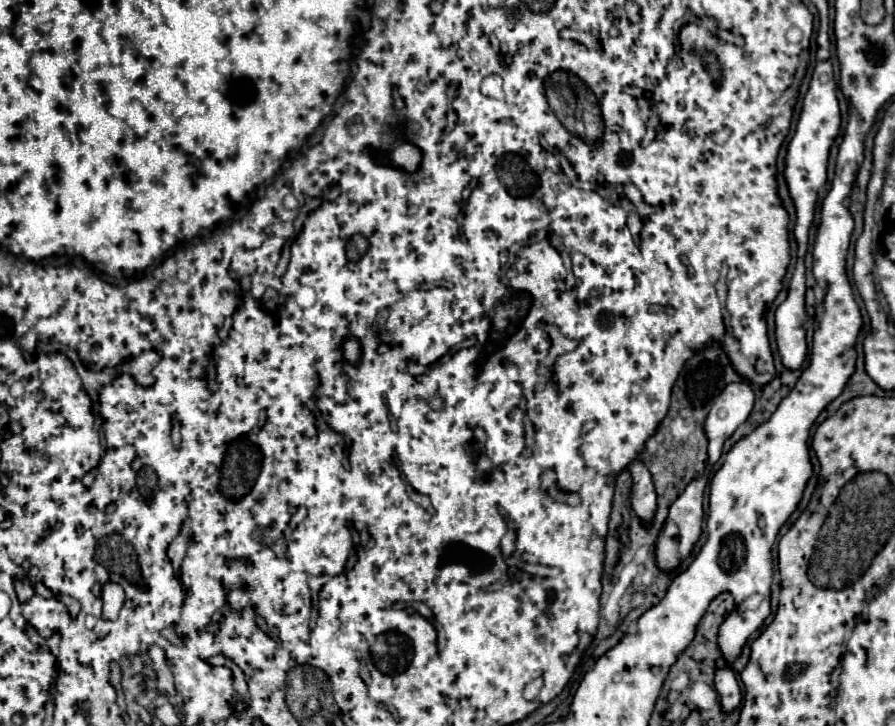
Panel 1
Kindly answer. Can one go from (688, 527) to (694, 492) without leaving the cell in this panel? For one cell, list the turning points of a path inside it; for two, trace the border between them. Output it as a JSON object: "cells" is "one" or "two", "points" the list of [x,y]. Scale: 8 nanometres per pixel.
{"cells":"one","points":[[690,525]]}

